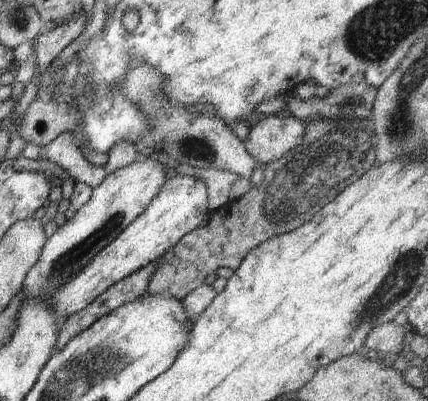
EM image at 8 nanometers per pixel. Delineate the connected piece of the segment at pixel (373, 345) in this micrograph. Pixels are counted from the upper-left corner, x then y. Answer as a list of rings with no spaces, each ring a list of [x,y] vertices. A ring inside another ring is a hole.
[[[394,321],[374,326],[372,332],[364,340],[363,348],[378,352],[380,357],[385,357],[392,361],[397,357],[392,357],[394,352],[401,354],[404,342],[404,325],[401,326]]]

